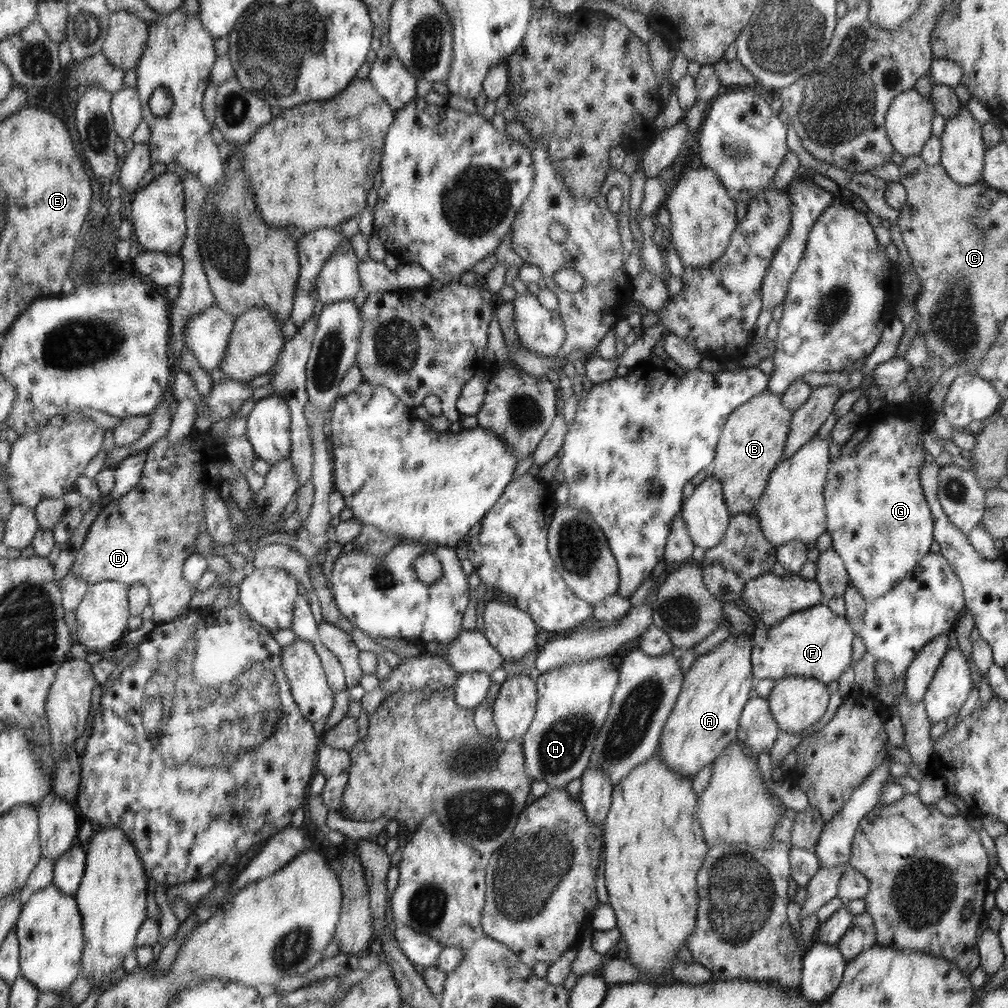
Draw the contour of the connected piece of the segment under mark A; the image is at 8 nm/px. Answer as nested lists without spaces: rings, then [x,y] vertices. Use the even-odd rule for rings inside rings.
[[[733,631],[726,641],[700,655],[686,672],[681,694],[669,720],[665,722],[665,732],[658,750],[665,765],[682,777],[694,779],[704,766],[720,756],[725,747],[737,742],[741,714],[756,685],[752,650],[753,637]]]

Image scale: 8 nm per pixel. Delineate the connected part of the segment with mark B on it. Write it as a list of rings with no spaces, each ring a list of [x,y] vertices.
[[[767,389],[764,393],[752,397],[745,405],[739,406],[725,422],[717,444],[716,460],[710,467],[710,473],[721,480],[725,502],[732,515],[753,513],[757,502],[765,495],[765,489],[773,471],[784,458],[782,452],[785,452],[785,445],[788,444],[788,430],[791,429],[788,428],[788,424],[791,424],[792,418],[793,411],[784,405],[781,395],[772,394]]]

